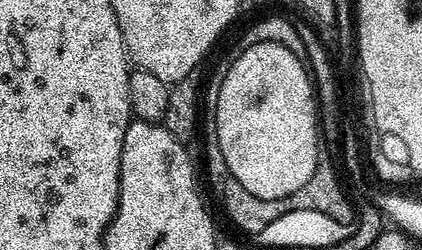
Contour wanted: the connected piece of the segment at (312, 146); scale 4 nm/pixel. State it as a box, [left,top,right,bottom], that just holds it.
[214,44,318,197]

